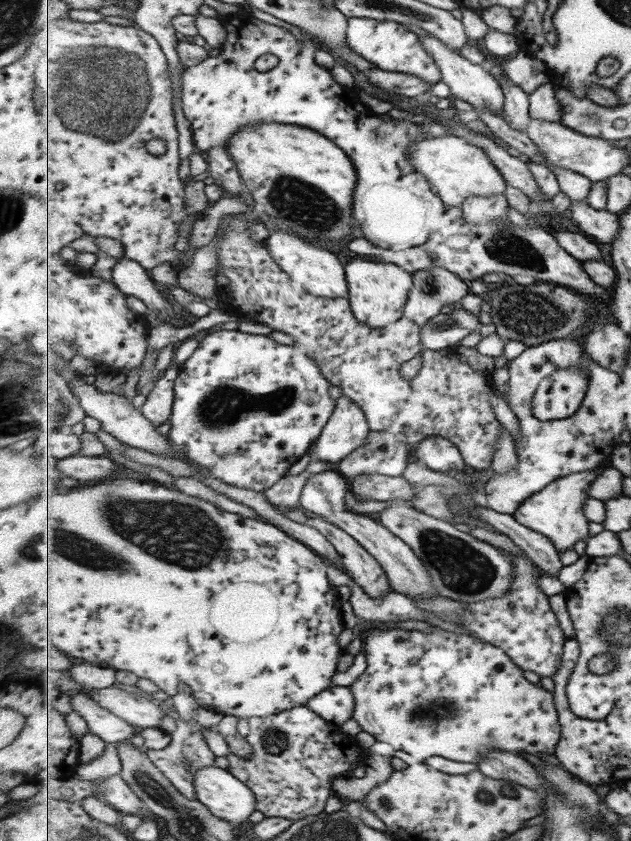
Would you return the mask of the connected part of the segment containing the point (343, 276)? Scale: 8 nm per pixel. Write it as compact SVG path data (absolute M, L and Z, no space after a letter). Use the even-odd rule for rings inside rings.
M271 229L271 235L266 240L270 252L285 272L298 283L302 284L310 294L328 298L328 300L340 300L350 298L349 280L344 264L340 262L338 254L324 250L316 244L298 236L296 233L285 232L285 229Z

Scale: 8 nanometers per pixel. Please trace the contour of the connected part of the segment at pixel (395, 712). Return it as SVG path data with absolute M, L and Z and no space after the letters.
M437 626L433 633L421 632L420 630L405 630L394 628L370 629L367 632L367 639L364 647L369 658L368 670L363 674L362 678L358 679L351 689L354 691L356 697L356 712L354 712L354 719L360 722L364 727L364 731L373 735L377 741L392 745L396 751L401 750L413 755L420 761L428 760L432 756L444 756L456 762L474 762L479 764L482 758L486 758L488 750L506 750L506 752L514 752L514 754L522 755L540 755L542 753L556 755L558 746L562 742L563 728L561 724L561 715L557 709L557 697L555 693L546 690L542 686L532 684L526 676L524 676L524 669L513 657L505 651L505 649L493 644L488 644L478 637L470 634L456 634L443 630Z

